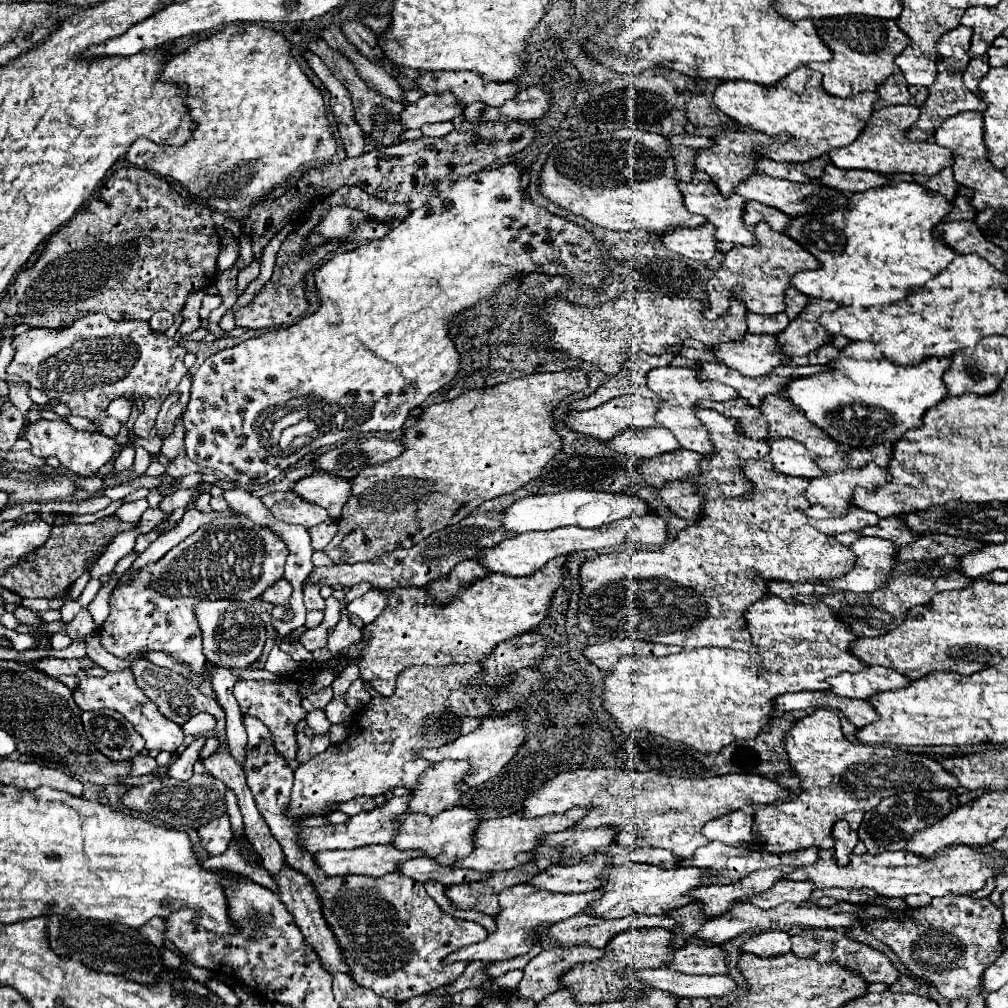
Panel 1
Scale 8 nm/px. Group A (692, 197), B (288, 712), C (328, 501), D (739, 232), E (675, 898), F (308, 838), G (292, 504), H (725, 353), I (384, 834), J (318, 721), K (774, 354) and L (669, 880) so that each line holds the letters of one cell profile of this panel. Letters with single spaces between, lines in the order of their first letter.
A D
B
C
E L
F I
G
H K
J

